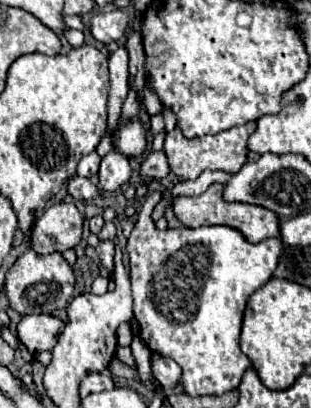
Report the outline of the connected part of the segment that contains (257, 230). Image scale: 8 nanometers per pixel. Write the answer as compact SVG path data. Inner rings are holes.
M213 183L209 185L209 189L199 195L199 197L175 197L173 199L173 213L175 217L185 225L185 227L201 227L201 225L229 225L239 229L251 243L259 243L263 239L269 237L277 237L279 235L279 219L277 213L273 213L271 209L265 209L261 205L249 205L249 203L227 203L223 199L223 185L221 183Z

